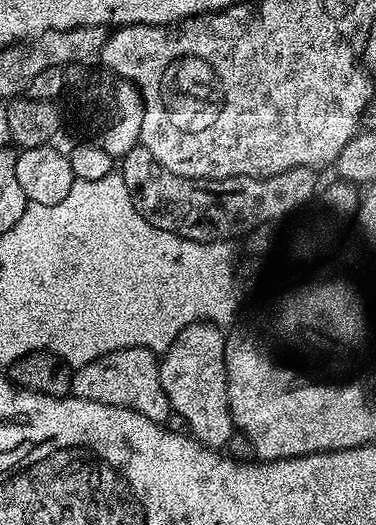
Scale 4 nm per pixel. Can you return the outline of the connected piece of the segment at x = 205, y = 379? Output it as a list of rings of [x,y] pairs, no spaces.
[[[201,322],[182,330],[179,338],[163,353],[160,377],[172,411],[186,422],[191,439],[220,450],[234,431],[234,425],[228,409],[228,375],[224,361],[226,336],[216,328],[219,327],[215,323]]]

